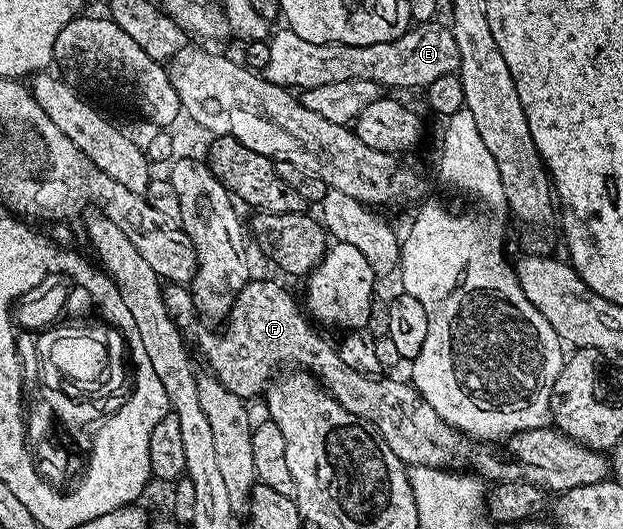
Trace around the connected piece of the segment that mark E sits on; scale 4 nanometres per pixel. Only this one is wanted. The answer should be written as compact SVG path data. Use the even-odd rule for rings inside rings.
M429 21L413 26L402 37L389 43L378 45L342 45L341 43L315 43L298 37L298 33L281 29L271 36L270 63L262 70L265 79L276 83L279 87L289 89L303 89L318 85L331 85L333 81L374 81L381 88L388 87L420 87L427 88L429 83L438 81L438 77L446 77L459 72L460 57L458 45L454 41L451 30L447 26L439 27L439 22Z

